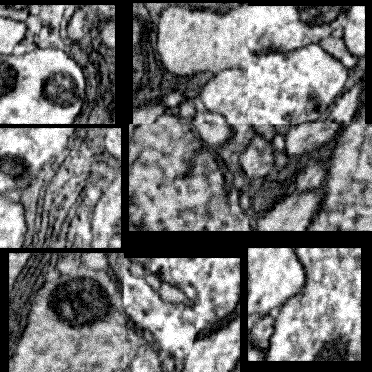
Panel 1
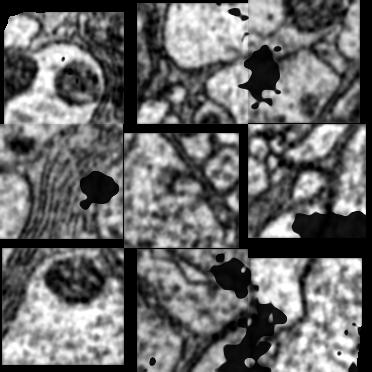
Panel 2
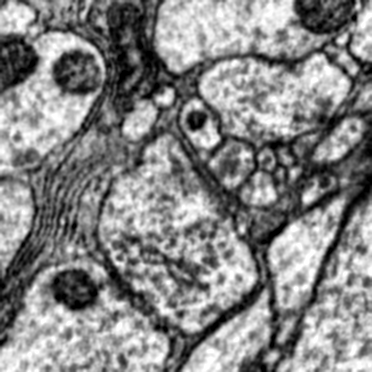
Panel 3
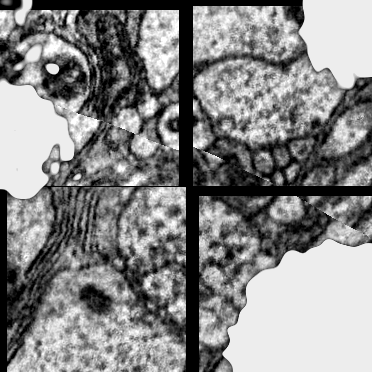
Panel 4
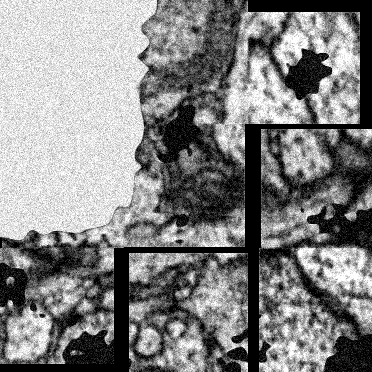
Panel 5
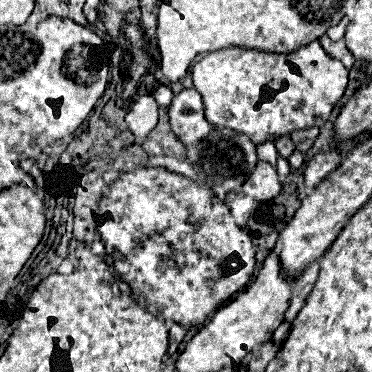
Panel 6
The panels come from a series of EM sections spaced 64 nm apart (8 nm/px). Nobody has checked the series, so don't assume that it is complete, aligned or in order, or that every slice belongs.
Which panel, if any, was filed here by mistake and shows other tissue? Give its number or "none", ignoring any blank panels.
5

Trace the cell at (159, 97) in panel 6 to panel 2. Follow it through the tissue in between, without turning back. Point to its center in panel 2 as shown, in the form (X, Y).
(177, 95)

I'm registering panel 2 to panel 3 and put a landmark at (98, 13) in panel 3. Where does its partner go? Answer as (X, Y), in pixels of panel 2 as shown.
(102, 25)

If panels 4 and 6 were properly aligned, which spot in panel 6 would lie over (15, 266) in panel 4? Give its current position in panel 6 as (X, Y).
(3, 270)

